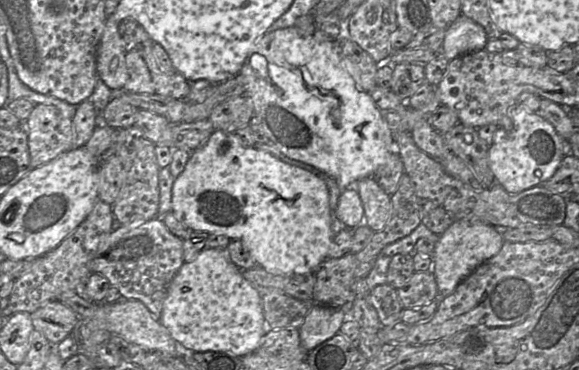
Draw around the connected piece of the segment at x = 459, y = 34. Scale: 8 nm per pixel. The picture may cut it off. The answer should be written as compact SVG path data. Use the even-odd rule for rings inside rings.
M460 17L446 29L441 52L449 61L466 53L485 50L488 42L484 28L472 19Z

